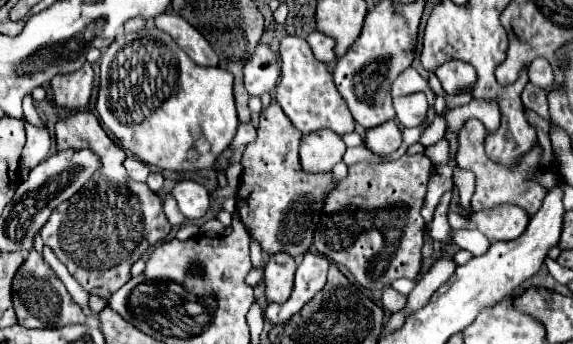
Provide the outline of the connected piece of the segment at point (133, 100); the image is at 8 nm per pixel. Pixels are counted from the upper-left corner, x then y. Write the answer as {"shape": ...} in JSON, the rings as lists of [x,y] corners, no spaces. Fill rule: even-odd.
{"shape":[[[151,22],[141,32],[117,36],[113,46],[103,50],[97,112],[123,148],[131,150],[145,164],[165,170],[211,168],[215,158],[227,150],[239,126],[233,100],[233,76],[221,68],[197,66],[179,50],[169,34],[157,30]]]}

